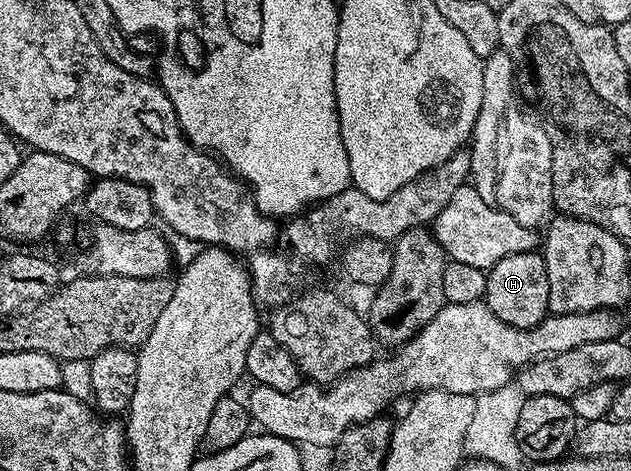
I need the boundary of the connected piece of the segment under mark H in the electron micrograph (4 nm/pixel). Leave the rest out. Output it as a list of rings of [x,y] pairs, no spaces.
[[[539,250],[510,253],[510,257],[502,257],[502,261],[489,267],[487,273],[486,293],[482,302],[491,309],[494,317],[506,321],[506,325],[514,329],[523,331],[536,327],[543,319],[548,318],[550,281],[546,277],[546,261]]]

